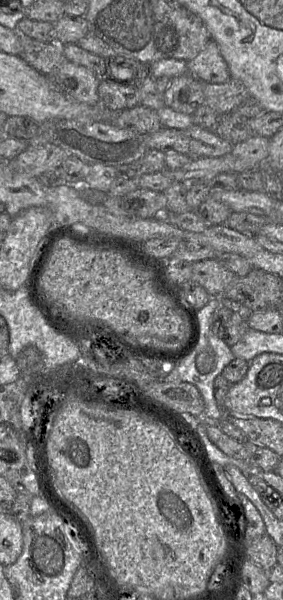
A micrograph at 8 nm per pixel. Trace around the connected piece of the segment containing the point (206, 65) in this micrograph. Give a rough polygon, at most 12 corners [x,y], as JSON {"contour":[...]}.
{"contour":[[210,41],[192,60],[187,72],[204,83],[231,79],[216,42]]}

